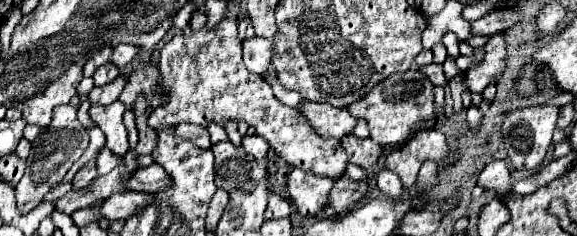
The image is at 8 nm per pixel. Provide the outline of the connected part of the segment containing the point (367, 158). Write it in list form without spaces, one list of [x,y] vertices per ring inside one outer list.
[[[353,134],[343,136],[341,138],[341,146],[347,150],[349,162],[361,166],[363,170],[371,168],[379,160],[379,156],[383,152],[383,148],[379,144],[375,144],[371,138],[361,140],[361,138],[355,138]]]

